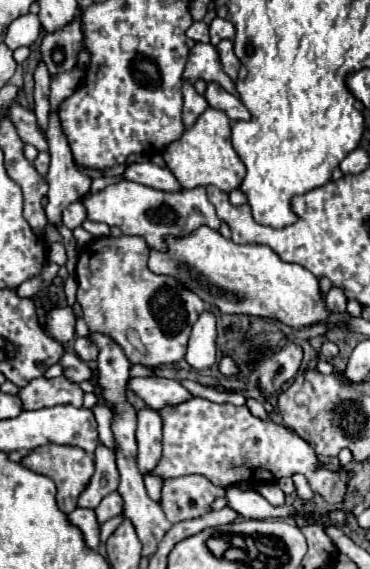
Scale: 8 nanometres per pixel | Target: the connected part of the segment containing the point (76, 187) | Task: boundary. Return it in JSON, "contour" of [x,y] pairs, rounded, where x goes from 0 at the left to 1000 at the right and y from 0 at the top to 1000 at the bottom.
{"contour":[[[157,192],[135,195],[135,216],[124,227],[124,244],[135,251],[130,269],[141,276],[135,301],[124,304],[124,318],[135,325],[124,378],[141,395],[162,392],[168,367],[200,353],[216,353],[249,325],[249,315],[205,297],[189,255],[173,241],[173,230],[162,227],[162,209],[151,206],[151,199]]]}

